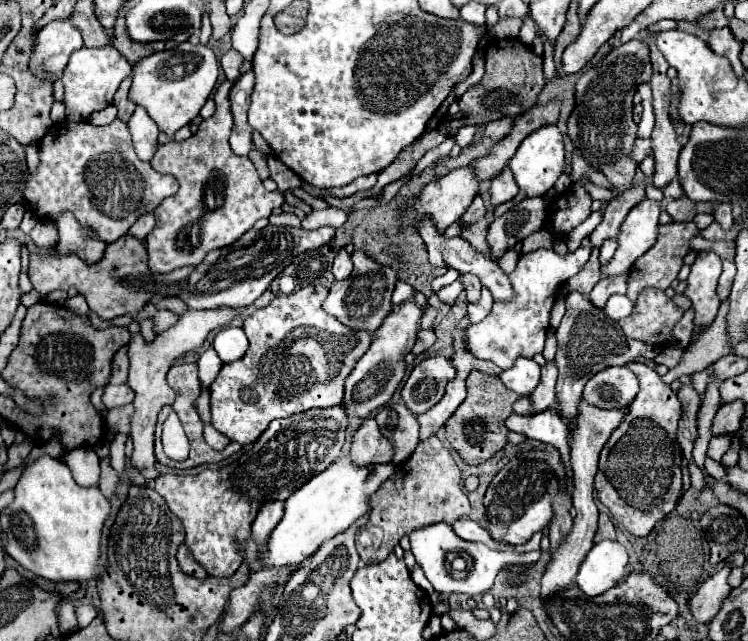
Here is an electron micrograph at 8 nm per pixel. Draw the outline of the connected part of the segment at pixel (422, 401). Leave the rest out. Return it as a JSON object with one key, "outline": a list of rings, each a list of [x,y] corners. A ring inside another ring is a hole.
{"outline":[[[446,356],[424,358],[410,374],[402,388],[402,400],[414,414],[430,410],[442,396],[446,384],[456,376],[452,360]]]}

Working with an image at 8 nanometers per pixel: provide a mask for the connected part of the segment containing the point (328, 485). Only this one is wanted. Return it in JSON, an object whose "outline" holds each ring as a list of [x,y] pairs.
{"outline":[[[338,458],[324,472],[306,482],[286,500],[284,518],[268,540],[268,552],[260,554],[266,566],[288,566],[304,562],[318,546],[352,526],[360,516],[372,510],[370,502],[378,488],[394,474],[396,464],[368,464],[358,466],[352,460]]]}

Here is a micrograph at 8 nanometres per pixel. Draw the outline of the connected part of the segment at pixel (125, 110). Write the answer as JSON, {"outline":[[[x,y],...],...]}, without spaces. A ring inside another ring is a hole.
{"outline":[[[128,76],[128,78],[120,84],[120,88],[118,88],[116,96],[114,96],[114,106],[118,108],[118,116],[120,116],[120,118],[130,118],[132,112],[134,112],[134,108],[136,108],[136,104],[128,98],[130,82],[132,82],[130,78],[132,78],[132,76]]]}

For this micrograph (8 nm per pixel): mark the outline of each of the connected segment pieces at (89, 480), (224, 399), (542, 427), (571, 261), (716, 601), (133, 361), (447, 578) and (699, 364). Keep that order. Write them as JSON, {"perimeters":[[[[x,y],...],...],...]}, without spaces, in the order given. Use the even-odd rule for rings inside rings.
{"perimeters":[[[[76,448],[66,454],[66,464],[82,488],[100,484],[100,458],[92,448]]],[[[306,286],[294,294],[274,298],[266,308],[256,310],[244,320],[244,334],[250,342],[248,352],[230,364],[224,364],[218,378],[210,386],[212,426],[234,442],[254,442],[274,418],[288,418],[310,408],[330,408],[342,402],[344,378],[350,374],[356,360],[368,350],[374,334],[344,326],[332,314],[326,314],[322,302],[328,290],[324,286]]],[[[547,409],[534,415],[522,416],[512,413],[505,422],[510,431],[530,436],[534,440],[544,440],[546,444],[560,446],[562,462],[566,471],[566,484],[568,493],[571,494],[573,486],[573,472],[570,462],[570,446],[568,442],[568,426],[564,420],[554,412],[554,409]]],[[[586,238],[576,252],[568,252],[566,256],[558,256],[554,250],[546,250],[546,248],[540,248],[530,254],[522,254],[516,270],[510,274],[510,282],[512,288],[516,290],[516,298],[512,302],[494,302],[490,314],[482,322],[468,328],[470,352],[476,358],[492,360],[502,370],[512,368],[518,356],[532,358],[534,354],[542,352],[544,338],[548,332],[550,308],[556,300],[556,292],[566,280],[570,280],[582,270],[582,266],[588,262],[590,252],[592,246]]],[[[726,564],[716,574],[708,576],[700,584],[698,592],[692,596],[690,610],[692,610],[692,614],[698,622],[710,622],[714,618],[714,614],[720,610],[722,602],[728,598],[730,590],[732,590],[730,584],[728,584],[730,570],[732,570],[732,566]]],[[[220,306],[214,310],[192,310],[186,308],[186,312],[178,318],[178,322],[160,332],[152,342],[146,342],[142,332],[138,334],[130,334],[130,342],[128,342],[128,358],[130,358],[130,370],[128,370],[128,386],[136,392],[134,398],[134,406],[136,412],[132,416],[132,440],[134,440],[134,454],[132,454],[132,464],[150,480],[154,480],[158,476],[158,472],[154,470],[154,426],[156,426],[156,416],[160,412],[162,406],[172,404],[174,402],[174,390],[168,386],[166,382],[166,372],[170,370],[170,366],[184,356],[190,350],[198,350],[208,332],[212,332],[214,328],[222,328],[226,324],[230,324],[234,318],[238,316],[238,308],[230,308],[230,306]]],[[[446,522],[414,530],[414,534],[410,534],[410,544],[412,544],[412,554],[416,556],[418,566],[424,568],[426,578],[430,580],[434,590],[440,592],[440,594],[452,594],[452,592],[462,592],[462,594],[470,594],[470,596],[486,594],[492,588],[496,574],[504,564],[532,564],[536,563],[536,560],[540,558],[540,550],[521,554],[514,552],[514,550],[496,552],[496,550],[490,550],[488,546],[484,546],[480,542],[462,540],[462,538],[456,536],[454,528],[450,524],[446,524]],[[456,558],[466,560],[464,570],[456,570],[452,566],[452,562]]],[[[722,302],[716,320],[704,332],[704,336],[700,336],[698,342],[694,342],[692,346],[686,348],[686,352],[684,352],[684,356],[676,368],[668,370],[668,374],[662,376],[662,380],[666,384],[678,380],[684,374],[702,372],[710,364],[714,364],[718,358],[728,354],[728,338],[726,338],[726,330],[724,330],[726,314],[728,314],[728,302]]]]}

